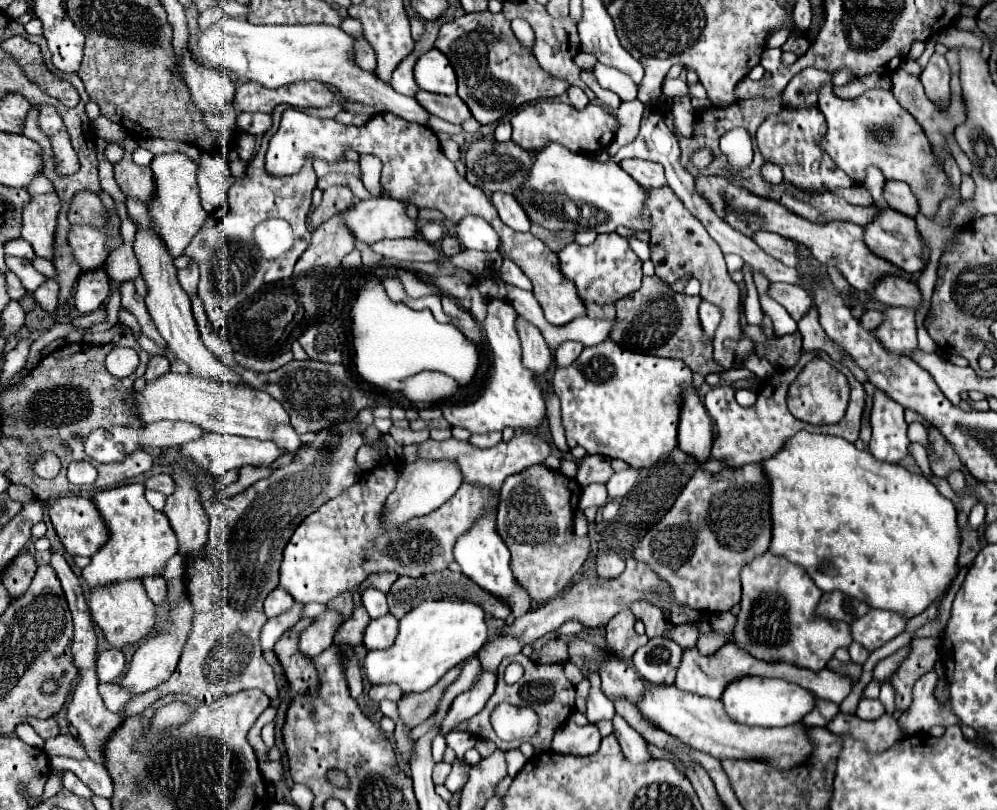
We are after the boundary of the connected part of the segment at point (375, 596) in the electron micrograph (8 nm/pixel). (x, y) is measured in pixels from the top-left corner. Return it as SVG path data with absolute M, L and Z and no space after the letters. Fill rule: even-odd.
M366 589L366 591L362 593L362 603L364 603L364 607L366 607L366 611L368 611L368 615L370 615L372 619L382 617L382 615L388 613L386 595L384 595L382 591L378 591L378 589Z

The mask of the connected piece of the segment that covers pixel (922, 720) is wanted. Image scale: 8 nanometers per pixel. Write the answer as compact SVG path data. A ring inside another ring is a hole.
M932 669L924 677L918 679L912 691L912 705L900 715L900 729L904 729L904 737L912 737L916 733L926 733L934 725L959 725L966 737L976 739L977 733L971 727L960 725L960 720L956 719L950 711L950 705L940 705L934 697L934 687L936 687L938 676Z

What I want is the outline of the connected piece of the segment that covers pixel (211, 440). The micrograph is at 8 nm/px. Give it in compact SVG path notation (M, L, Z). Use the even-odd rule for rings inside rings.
M204 433L200 439L190 441L182 445L182 455L186 459L192 459L196 465L200 465L204 471L222 477L230 469L240 469L244 465L270 465L274 463L280 455L284 455L284 449L280 449L272 441L260 441L260 439L248 439L248 437L238 437L238 435L220 435L220 433Z

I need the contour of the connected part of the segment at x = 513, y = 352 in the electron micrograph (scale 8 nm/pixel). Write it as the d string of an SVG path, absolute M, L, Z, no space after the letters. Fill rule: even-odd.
M490 301L488 303L488 317L482 321L484 333L488 335L488 345L492 347L492 361L494 371L486 383L484 395L480 395L472 403L444 403L440 409L444 419L452 427L464 427L470 433L490 433L490 431L504 431L512 427L514 431L532 431L542 425L546 417L544 397L536 375L522 365L522 349L520 339L516 333L516 311L508 301Z

